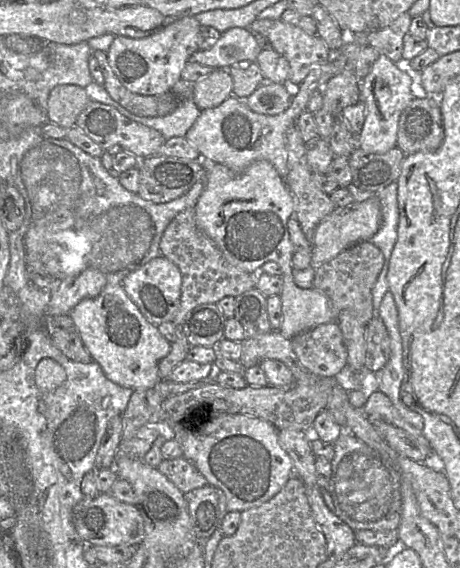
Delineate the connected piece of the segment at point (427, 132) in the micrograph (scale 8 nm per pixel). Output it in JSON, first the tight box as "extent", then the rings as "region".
{"extent":[397,96,444,156],"region":[[[415,96],[400,115],[397,147],[407,156],[416,152],[434,152],[444,139],[444,129],[438,97]]]}

